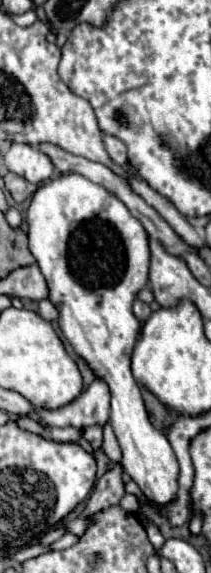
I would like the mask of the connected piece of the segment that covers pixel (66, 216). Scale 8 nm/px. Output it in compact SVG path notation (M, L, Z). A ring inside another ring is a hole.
M69 174L61 178L53 178L45 186L39 186L33 194L31 206L27 210L27 224L29 224L29 250L41 268L47 286L49 286L49 300L59 310L59 326L63 336L69 340L73 350L87 360L95 376L101 376L111 388L111 416L109 422L115 430L119 446L123 450L121 464L125 472L139 484L145 498L157 506L165 506L175 500L179 484L179 464L175 460L175 452L163 432L153 428L143 398L141 388L131 374L131 352L141 332L141 324L133 314L133 302L137 292L149 280L149 236L125 208L125 204L107 192L103 186L93 184L81 174Z

